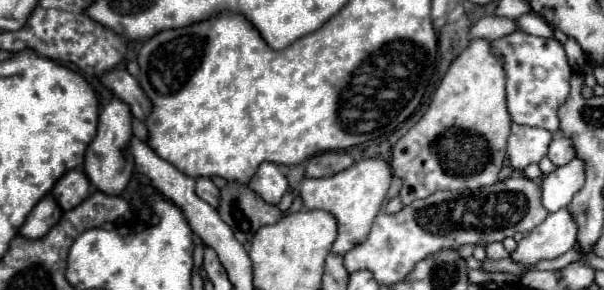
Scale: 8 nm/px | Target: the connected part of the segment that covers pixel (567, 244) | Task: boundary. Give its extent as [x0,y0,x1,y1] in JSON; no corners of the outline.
[511,209,577,267]

